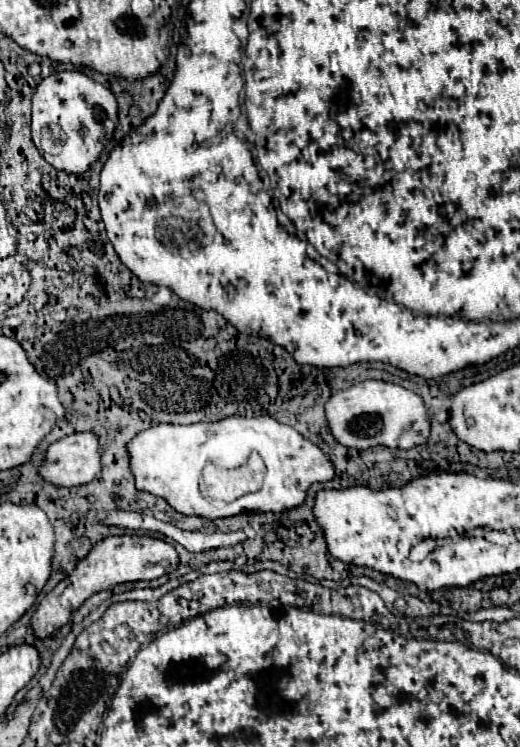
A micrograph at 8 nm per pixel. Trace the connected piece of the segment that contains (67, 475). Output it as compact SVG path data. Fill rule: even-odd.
M76 432L54 442L40 466L42 476L56 486L88 484L102 470L100 436L96 432Z

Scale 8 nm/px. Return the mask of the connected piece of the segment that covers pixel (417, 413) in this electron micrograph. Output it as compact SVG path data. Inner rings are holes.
M364 380L350 386L348 390L332 394L326 406L326 418L334 438L342 446L358 450L378 444L410 450L418 444L424 444L430 436L430 420L424 400L412 390L382 380Z

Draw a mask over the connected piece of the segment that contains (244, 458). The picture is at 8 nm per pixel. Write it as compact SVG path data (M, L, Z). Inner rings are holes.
M230 416L208 424L158 424L140 432L130 444L130 468L136 478L136 488L164 498L176 512L184 516L202 516L208 520L236 516L242 512L286 512L306 500L306 492L316 482L328 482L336 476L332 460L298 430L276 422L274 418L242 418ZM258 452L266 464L264 484L258 492L244 494L230 504L208 502L198 488L202 470L208 462L220 468L238 468L248 462L250 454Z

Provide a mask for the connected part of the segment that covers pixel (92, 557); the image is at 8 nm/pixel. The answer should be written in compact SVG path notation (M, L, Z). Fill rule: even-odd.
M126 534L126 536L108 536L100 540L90 554L78 562L76 570L64 578L54 590L50 590L38 610L32 616L32 628L38 638L46 638L54 634L58 628L62 628L70 616L96 592L108 590L116 584L122 582L136 582L136 580L154 580L164 574L170 574L178 568L180 558L178 552L172 544L152 538L152 536L136 536L136 534Z

